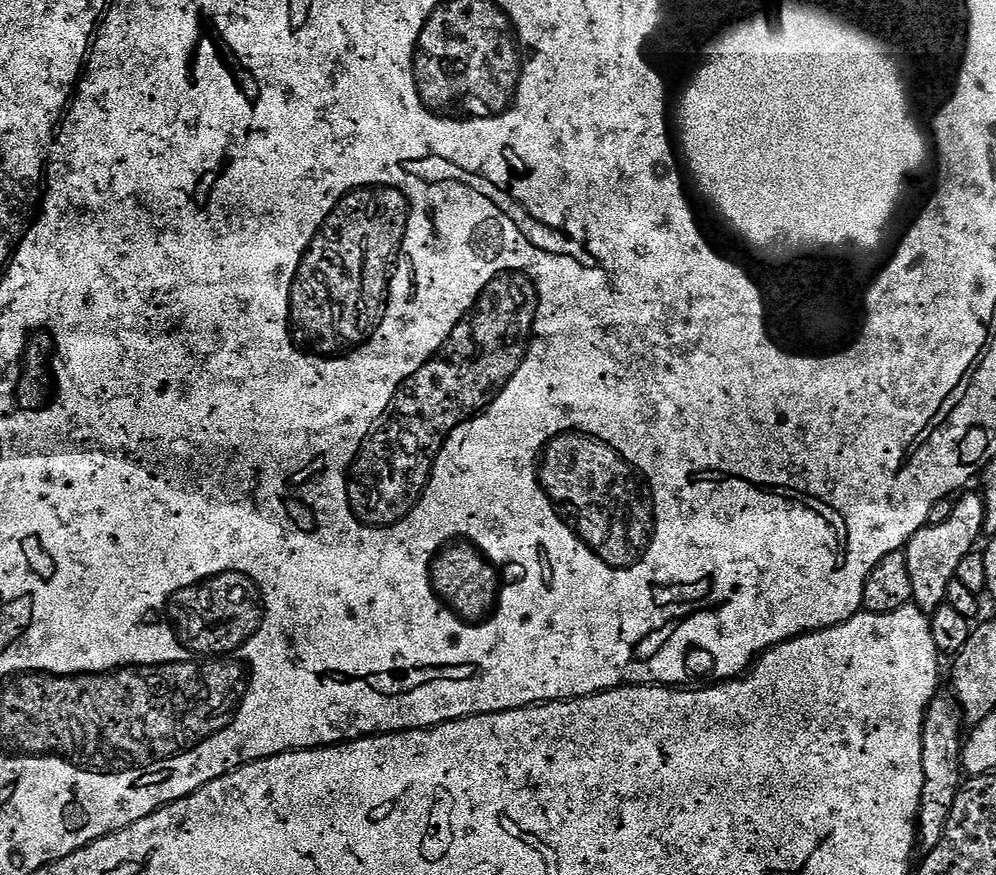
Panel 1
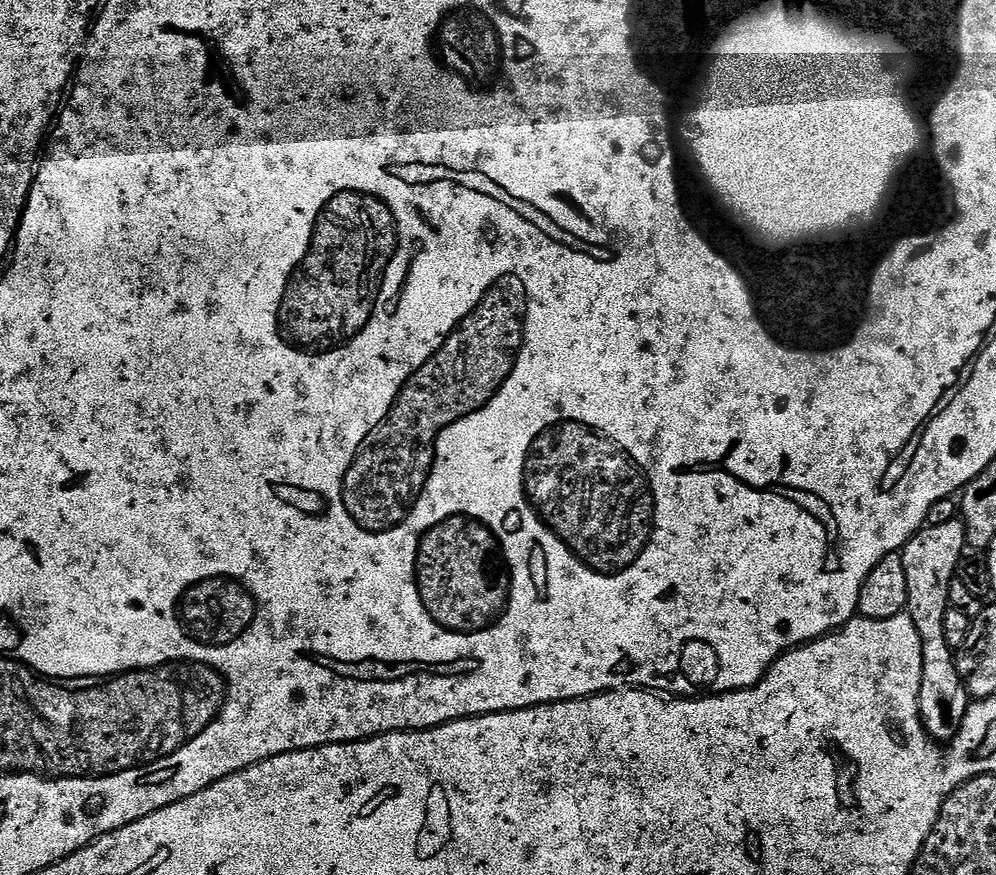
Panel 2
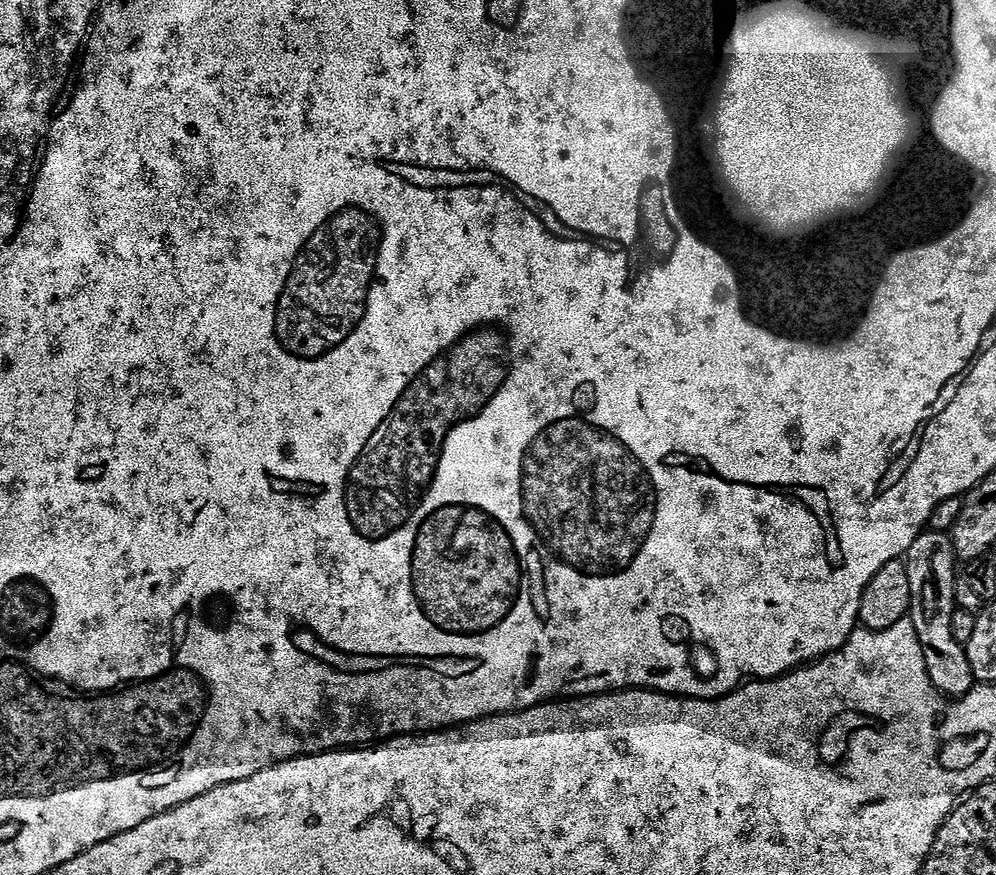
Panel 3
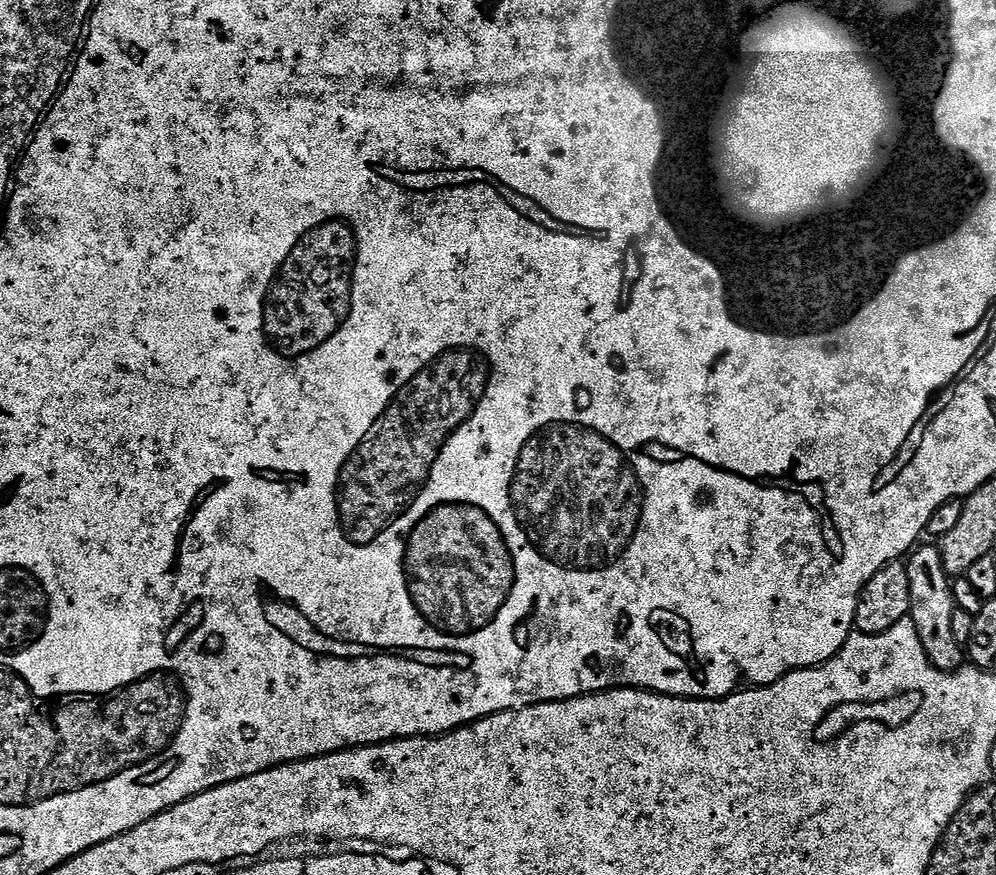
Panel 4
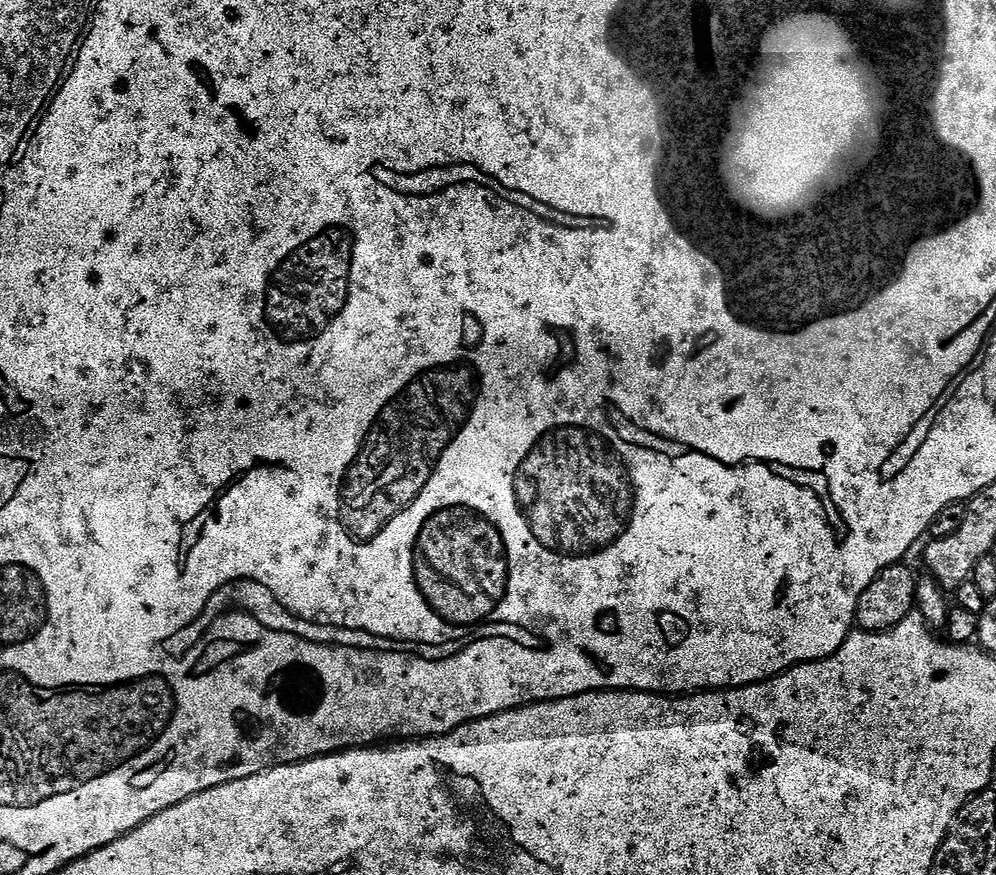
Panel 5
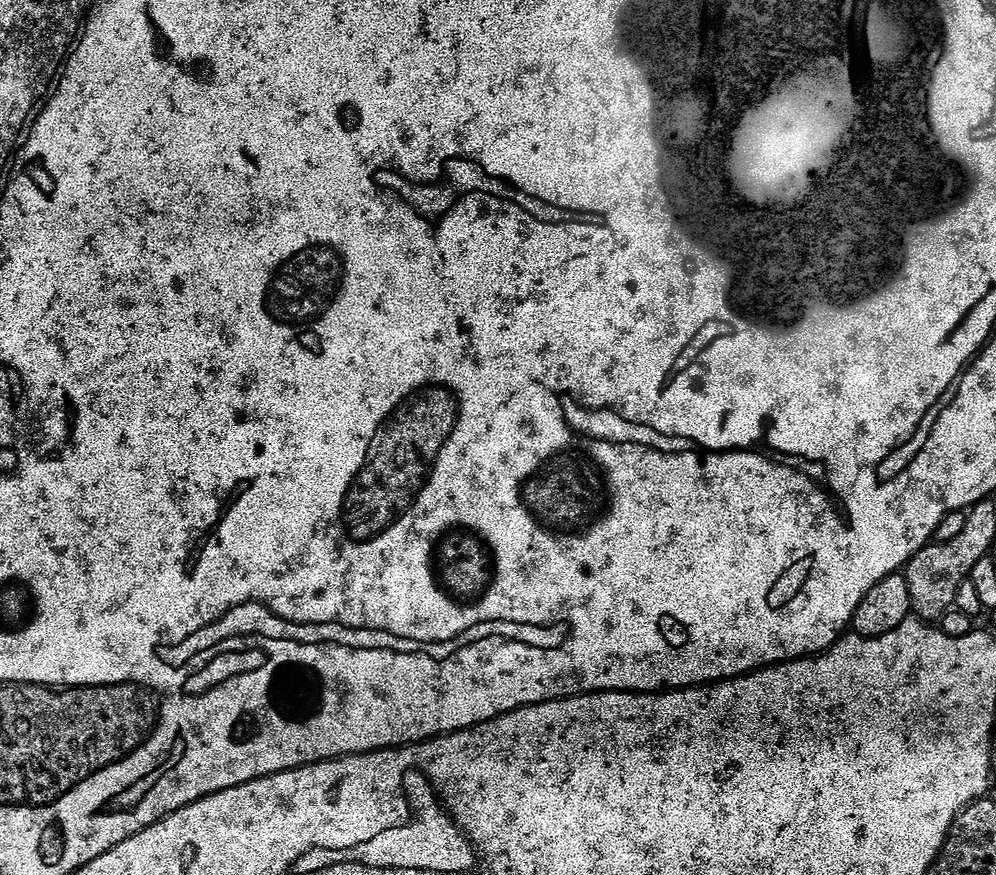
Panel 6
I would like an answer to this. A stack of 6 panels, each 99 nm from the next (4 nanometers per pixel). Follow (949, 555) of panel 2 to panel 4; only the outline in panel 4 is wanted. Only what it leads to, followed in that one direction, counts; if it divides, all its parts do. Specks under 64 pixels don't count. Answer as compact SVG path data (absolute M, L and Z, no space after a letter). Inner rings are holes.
M921 543L906 560L910 574L910 618L918 630L918 638L922 638L922 650L926 650L926 658L930 658L938 670L954 672L957 668L965 667L966 648L953 635L953 615L957 608L952 596L953 581L946 566L942 566L939 547L935 543L928 543Z

